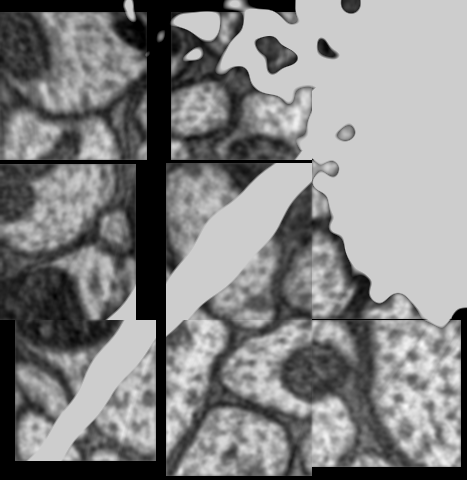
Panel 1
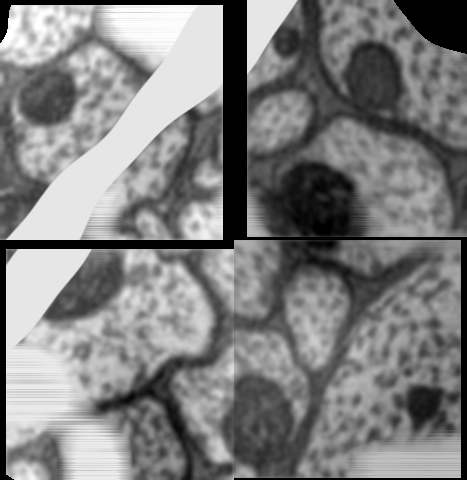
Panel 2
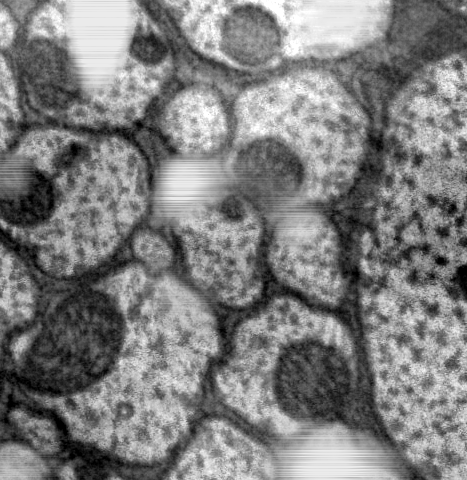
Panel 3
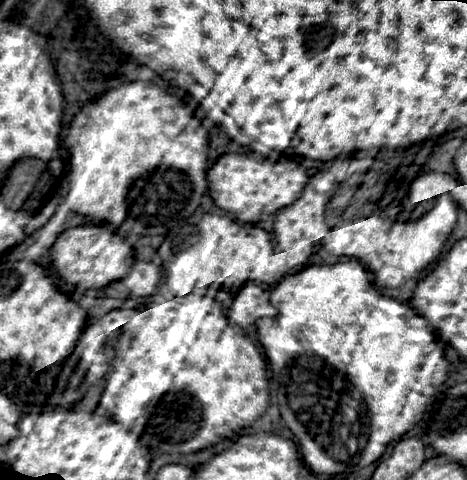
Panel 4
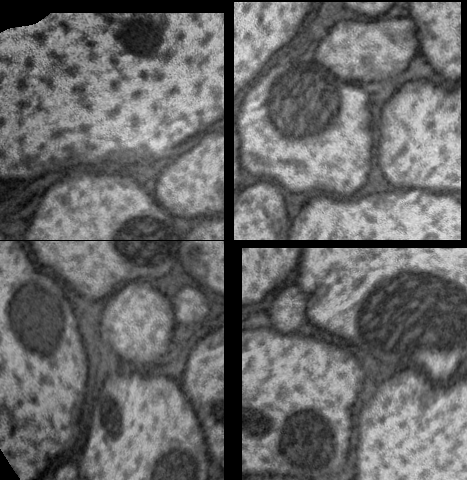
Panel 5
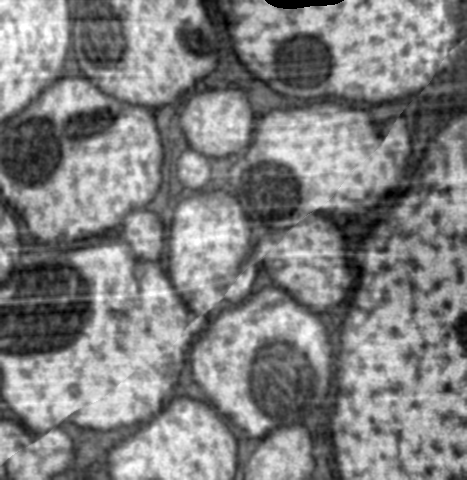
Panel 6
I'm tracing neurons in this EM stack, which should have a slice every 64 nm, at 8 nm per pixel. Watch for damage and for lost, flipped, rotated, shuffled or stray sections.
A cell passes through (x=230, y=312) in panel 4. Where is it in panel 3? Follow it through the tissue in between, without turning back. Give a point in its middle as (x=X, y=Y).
(x=149, y=246)

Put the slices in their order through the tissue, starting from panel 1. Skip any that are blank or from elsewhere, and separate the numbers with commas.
1, 6, 5, 3, 2, 4

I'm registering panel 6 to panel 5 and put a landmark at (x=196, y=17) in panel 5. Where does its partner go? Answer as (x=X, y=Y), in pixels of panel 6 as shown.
(x=441, y=387)

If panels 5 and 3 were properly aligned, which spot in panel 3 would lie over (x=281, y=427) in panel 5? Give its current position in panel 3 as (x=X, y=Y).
(x=48, y=178)

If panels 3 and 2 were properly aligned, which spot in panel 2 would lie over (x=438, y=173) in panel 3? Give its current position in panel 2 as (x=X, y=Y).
(x=456, y=302)

